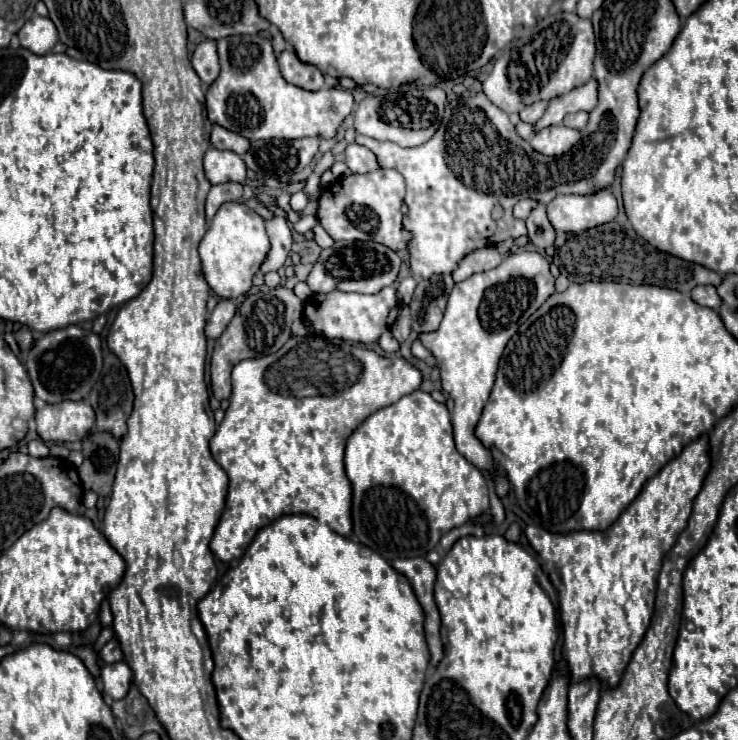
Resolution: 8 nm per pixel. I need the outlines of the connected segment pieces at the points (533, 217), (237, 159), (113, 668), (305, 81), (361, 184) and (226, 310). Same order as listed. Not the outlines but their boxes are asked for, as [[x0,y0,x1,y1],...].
[[527,204,555,248],[205,148,247,184],[101,662,133,700],[277,48,325,90],[319,168,409,250],[205,300,237,338]]

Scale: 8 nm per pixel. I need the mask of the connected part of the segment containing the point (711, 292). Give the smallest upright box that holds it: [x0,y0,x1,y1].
[691,288,721,310]

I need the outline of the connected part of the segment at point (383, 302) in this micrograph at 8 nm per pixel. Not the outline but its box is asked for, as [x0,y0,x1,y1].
[305,286,399,344]

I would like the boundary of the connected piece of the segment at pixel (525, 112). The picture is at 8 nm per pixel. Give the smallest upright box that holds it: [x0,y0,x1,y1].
[521,100,549,124]

